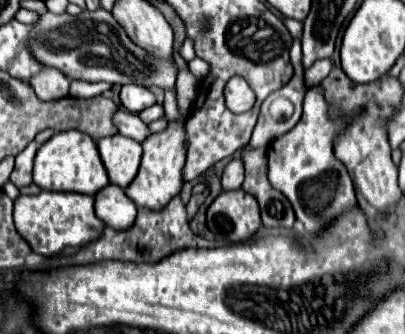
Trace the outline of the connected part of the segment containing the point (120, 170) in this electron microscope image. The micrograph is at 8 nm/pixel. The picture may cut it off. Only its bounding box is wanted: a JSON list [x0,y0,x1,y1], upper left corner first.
[98,134,142,188]

